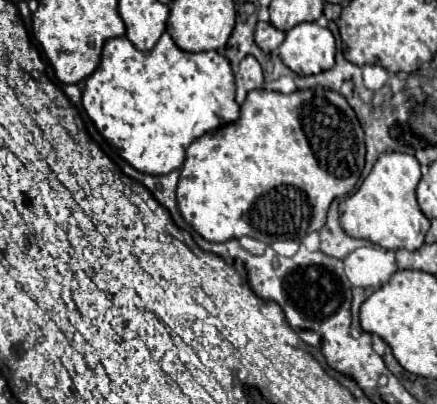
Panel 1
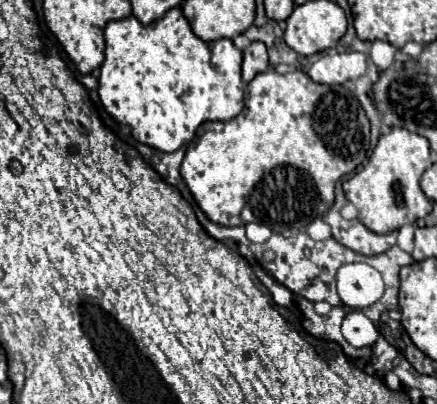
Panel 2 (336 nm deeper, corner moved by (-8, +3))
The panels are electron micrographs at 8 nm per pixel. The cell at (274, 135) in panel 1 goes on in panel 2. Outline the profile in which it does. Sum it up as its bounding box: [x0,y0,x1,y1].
[182,69,370,233]

